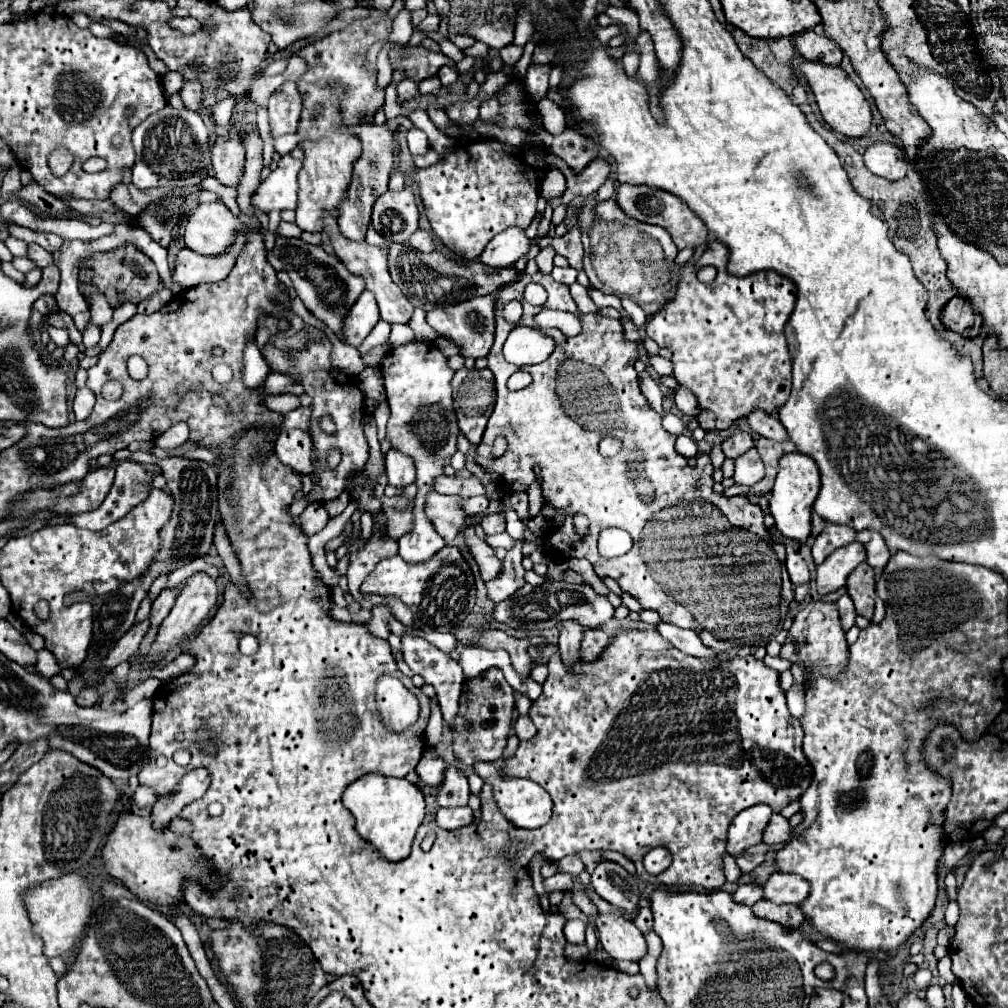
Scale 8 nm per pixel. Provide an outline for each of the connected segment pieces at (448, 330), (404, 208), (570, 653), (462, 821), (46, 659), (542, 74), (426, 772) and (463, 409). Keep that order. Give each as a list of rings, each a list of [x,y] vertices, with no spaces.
[[[478,296],[470,298],[466,302],[458,302],[446,308],[434,308],[426,312],[426,322],[442,336],[454,342],[460,350],[462,356],[472,356],[480,358],[486,356],[494,344],[494,330],[496,330],[496,320],[494,320],[494,306],[496,306],[496,296]]]
[[[412,188],[384,192],[374,204],[372,224],[388,242],[406,242],[418,230],[418,208]]]
[[[572,620],[562,622],[558,648],[560,648],[560,656],[562,656],[562,662],[564,662],[566,670],[570,670],[578,662],[582,662],[582,654],[580,654],[582,636],[584,636],[584,628],[580,624],[574,624]]]
[[[460,806],[460,808],[438,808],[438,814],[436,814],[436,824],[438,824],[440,828],[446,828],[446,830],[462,828],[462,826],[470,824],[472,820],[474,820],[474,816],[472,816],[470,806]]]
[[[44,648],[44,650],[38,652],[38,664],[36,664],[36,670],[38,670],[42,676],[52,678],[52,676],[60,674],[62,668],[60,668],[60,664],[56,662],[54,654],[50,654],[50,652]]]
[[[530,64],[528,66],[528,74],[526,74],[526,90],[530,94],[532,100],[542,100],[546,96],[546,88],[548,88],[548,76],[550,76],[552,66],[550,64]]]
[[[428,748],[426,754],[422,754],[422,760],[418,762],[416,770],[418,770],[418,776],[432,788],[438,788],[444,780],[444,760],[436,756],[432,748]]]
[[[462,368],[452,378],[452,390],[458,426],[470,444],[478,446],[496,404],[494,374],[490,368]]]

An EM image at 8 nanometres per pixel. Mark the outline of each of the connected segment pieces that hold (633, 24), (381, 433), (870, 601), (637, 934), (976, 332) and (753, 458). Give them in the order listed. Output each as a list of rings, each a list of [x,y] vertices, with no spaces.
[[[609,6],[605,12],[613,21],[618,21],[627,27],[630,40],[633,41],[640,32],[637,13],[628,7],[617,8]]]
[[[386,401],[380,402],[378,408],[374,411],[372,415],[378,429],[378,439],[383,440],[386,437],[386,427],[387,422],[390,417],[390,409]]]
[[[866,562],[858,568],[854,568],[848,576],[848,582],[846,582],[846,590],[856,606],[856,612],[868,620],[874,614],[874,602],[876,602],[874,582],[876,582],[874,570]]]
[[[616,912],[598,914],[596,930],[604,950],[614,960],[630,960],[638,962],[646,954],[646,940],[642,932],[634,926],[632,920],[618,916]]]
[[[962,294],[950,300],[950,304],[946,304],[946,310],[942,310],[942,322],[948,330],[954,330],[966,338],[980,336],[984,324],[980,314],[972,308],[970,300]]]
[[[756,448],[746,452],[746,456],[740,456],[736,460],[736,470],[734,470],[734,480],[736,484],[746,484],[754,486],[764,478],[764,462],[758,454]]]

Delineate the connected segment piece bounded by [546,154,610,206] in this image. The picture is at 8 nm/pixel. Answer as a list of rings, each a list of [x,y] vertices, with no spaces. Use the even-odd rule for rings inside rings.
[[[553,154],[546,156],[546,162],[550,165],[553,164],[566,176],[566,190],[562,197],[562,201],[566,202],[566,206],[567,202],[570,202],[576,196],[584,196],[584,198],[586,198],[586,196],[594,194],[594,192],[604,184],[604,180],[606,180],[608,174],[610,174],[610,164],[608,164],[604,158],[596,158],[588,168],[584,168],[582,174],[570,172],[570,170],[562,164],[562,159]]]

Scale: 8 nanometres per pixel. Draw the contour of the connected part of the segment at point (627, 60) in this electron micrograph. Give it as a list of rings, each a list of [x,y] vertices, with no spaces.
[[[628,52],[628,54],[624,54],[622,66],[624,66],[626,76],[632,76],[632,78],[634,78],[636,72],[638,72],[638,52]]]

